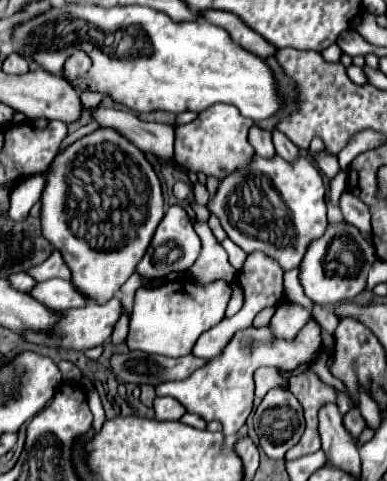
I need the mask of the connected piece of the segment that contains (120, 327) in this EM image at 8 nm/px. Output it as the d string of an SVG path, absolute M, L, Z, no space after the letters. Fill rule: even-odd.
M122 309L120 319L118 319L118 323L114 327L114 333L112 333L112 343L118 345L120 341L126 339L126 335L128 335L128 313L126 313L126 309Z

